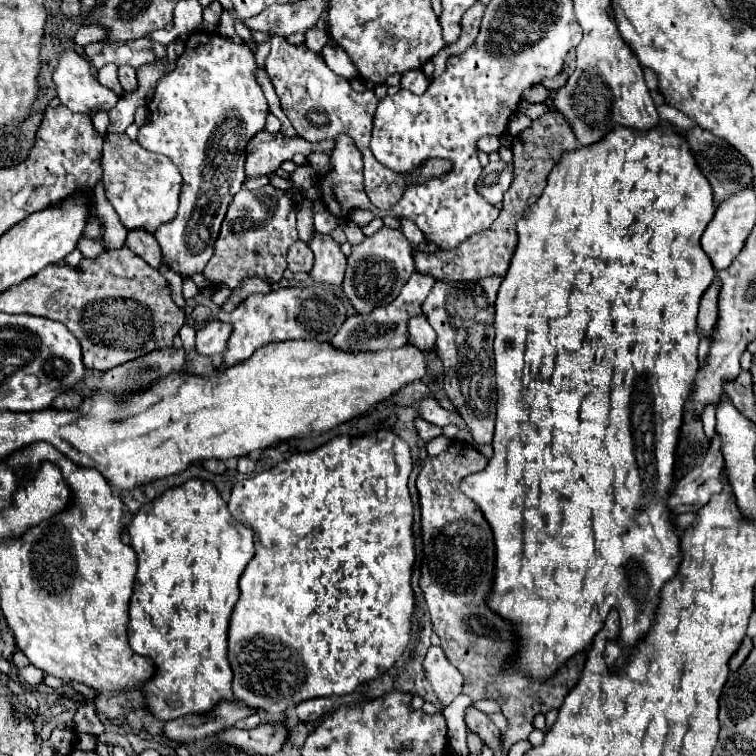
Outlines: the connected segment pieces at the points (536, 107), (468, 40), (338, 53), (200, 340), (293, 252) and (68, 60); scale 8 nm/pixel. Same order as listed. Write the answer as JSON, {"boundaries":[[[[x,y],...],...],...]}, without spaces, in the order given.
{"boundaries":[[[[522,102],[520,104],[520,112],[524,112],[524,114],[528,114],[532,120],[536,120],[536,118],[540,118],[542,114],[548,114],[548,106],[546,104],[530,104],[530,102]]],[[[476,2],[470,10],[466,10],[466,14],[462,16],[462,34],[458,38],[458,42],[450,44],[450,46],[444,46],[434,58],[432,58],[432,64],[434,64],[434,76],[440,76],[444,72],[444,64],[450,56],[458,56],[462,52],[466,52],[468,46],[472,46],[472,42],[476,40],[478,36],[478,28],[480,28],[480,20],[482,20],[482,14],[484,14],[484,4],[482,2]]],[[[328,42],[328,44],[324,46],[324,50],[322,50],[322,58],[328,62],[328,66],[330,66],[336,74],[340,74],[340,76],[344,76],[344,78],[354,78],[354,76],[358,76],[352,60],[348,58],[348,54],[346,54],[338,44]]],[[[212,320],[208,322],[204,328],[198,330],[196,336],[196,352],[200,356],[208,356],[208,358],[220,358],[222,352],[226,350],[226,342],[230,336],[230,326],[220,322],[220,320]]],[[[296,242],[288,250],[288,268],[292,272],[310,272],[312,264],[314,264],[314,254],[312,254],[312,250],[310,250],[308,244]]],[[[72,48],[60,54],[52,80],[60,102],[72,112],[94,114],[98,110],[112,110],[118,102],[118,94],[102,86],[92,76],[90,62]]]]}

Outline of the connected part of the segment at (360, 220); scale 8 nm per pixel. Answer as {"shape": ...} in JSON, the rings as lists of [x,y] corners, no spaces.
{"shape":[[[356,209],[352,211],[350,219],[358,225],[358,227],[363,228],[368,223],[370,223],[375,216],[369,210]]]}

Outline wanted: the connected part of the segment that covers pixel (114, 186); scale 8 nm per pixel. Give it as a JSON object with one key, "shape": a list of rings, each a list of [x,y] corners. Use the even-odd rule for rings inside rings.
{"shape":[[[106,134],[102,150],[102,170],[106,198],[118,212],[126,230],[148,230],[154,234],[158,226],[170,222],[178,212],[182,192],[182,176],[170,158],[148,152],[126,134]]]}

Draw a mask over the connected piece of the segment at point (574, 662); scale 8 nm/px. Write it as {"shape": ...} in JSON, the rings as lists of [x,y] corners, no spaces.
{"shape":[[[452,442],[442,454],[426,458],[416,480],[422,506],[424,544],[420,588],[440,646],[464,676],[462,694],[470,696],[472,702],[496,700],[502,706],[502,712],[510,722],[508,730],[502,732],[502,744],[508,750],[512,744],[530,736],[536,714],[546,714],[552,708],[562,706],[566,694],[578,684],[584,670],[584,652],[570,658],[554,680],[548,680],[544,686],[530,682],[518,672],[504,674],[504,666],[512,660],[516,650],[514,632],[506,620],[484,604],[494,578],[494,540],[480,508],[460,490],[460,480],[466,474],[484,470],[486,464],[488,460],[468,442]]]}

